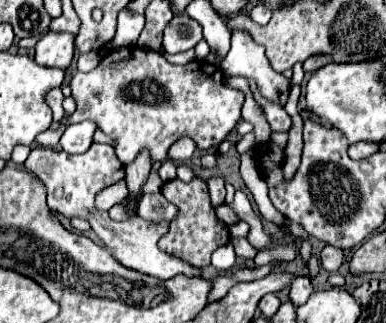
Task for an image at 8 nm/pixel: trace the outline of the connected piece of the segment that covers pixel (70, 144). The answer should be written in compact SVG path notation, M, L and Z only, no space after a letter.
M89 120L79 122L79 124L69 124L59 138L59 146L69 154L81 154L81 152L89 150L89 144L93 142L95 128L97 126Z

